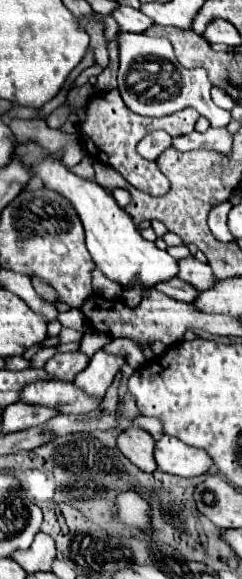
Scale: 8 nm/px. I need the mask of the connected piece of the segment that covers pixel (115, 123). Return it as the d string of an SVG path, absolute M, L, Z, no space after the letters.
M109 90L109 92L97 92L91 96L85 112L85 122L81 122L81 138L85 136L85 148L87 152L97 158L103 164L109 164L111 168L119 170L127 182L131 182L137 190L151 194L151 196L165 195L170 189L169 180L159 170L157 164L153 161L145 160L137 154L135 146L137 142L147 136L153 130L163 128L171 136L187 134L193 132L193 126L197 122L199 114L193 108L185 108L181 112L175 112L165 118L149 118L131 112L125 108L125 102L119 96L119 90Z

